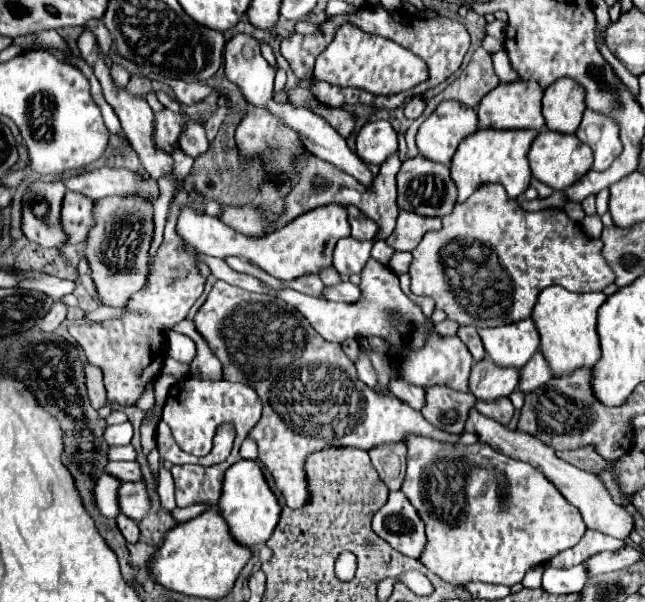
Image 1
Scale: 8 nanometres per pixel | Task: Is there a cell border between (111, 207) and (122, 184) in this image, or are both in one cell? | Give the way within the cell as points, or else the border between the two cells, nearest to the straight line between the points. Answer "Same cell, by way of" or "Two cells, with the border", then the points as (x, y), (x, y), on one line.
Two cells, with the border (95, 203), (98, 203), (100, 200), (106, 199), (110, 196), (137, 196), (139, 199), (143, 200), (143, 203), (152, 206)

